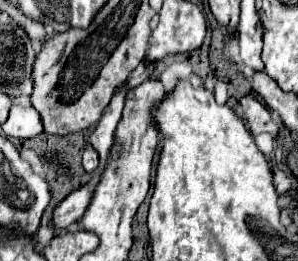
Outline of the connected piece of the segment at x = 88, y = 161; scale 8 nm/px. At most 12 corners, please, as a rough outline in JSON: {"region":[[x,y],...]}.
{"region":[[90,143],[84,147],[82,167],[88,173],[98,167],[98,153]]}

